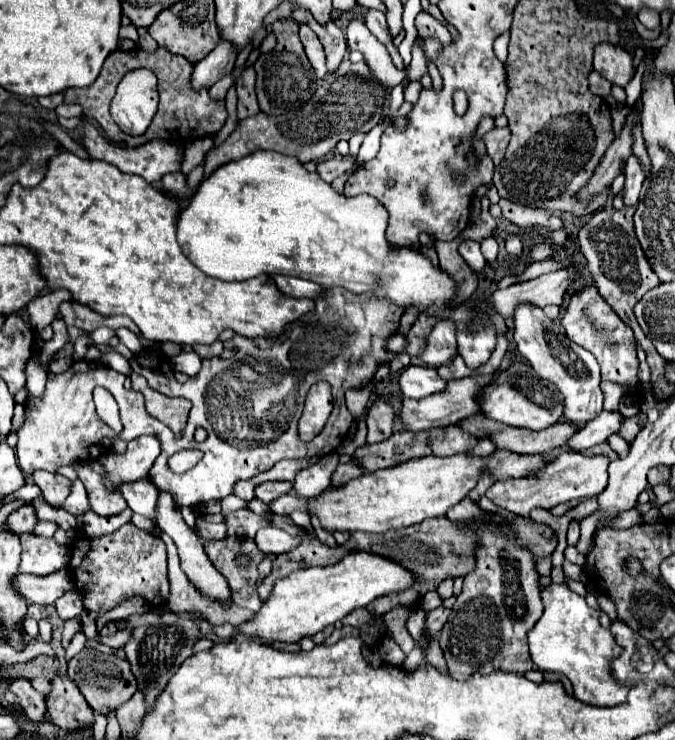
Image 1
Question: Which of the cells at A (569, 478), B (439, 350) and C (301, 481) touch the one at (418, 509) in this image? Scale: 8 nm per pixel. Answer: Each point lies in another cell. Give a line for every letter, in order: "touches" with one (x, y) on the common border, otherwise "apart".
A: touches (514, 479)
B: apart
C: touches (318, 495)

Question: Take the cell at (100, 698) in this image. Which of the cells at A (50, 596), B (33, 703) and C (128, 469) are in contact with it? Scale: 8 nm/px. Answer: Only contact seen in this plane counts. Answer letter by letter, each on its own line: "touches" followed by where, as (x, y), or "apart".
A: apart
B: apart
C: apart

